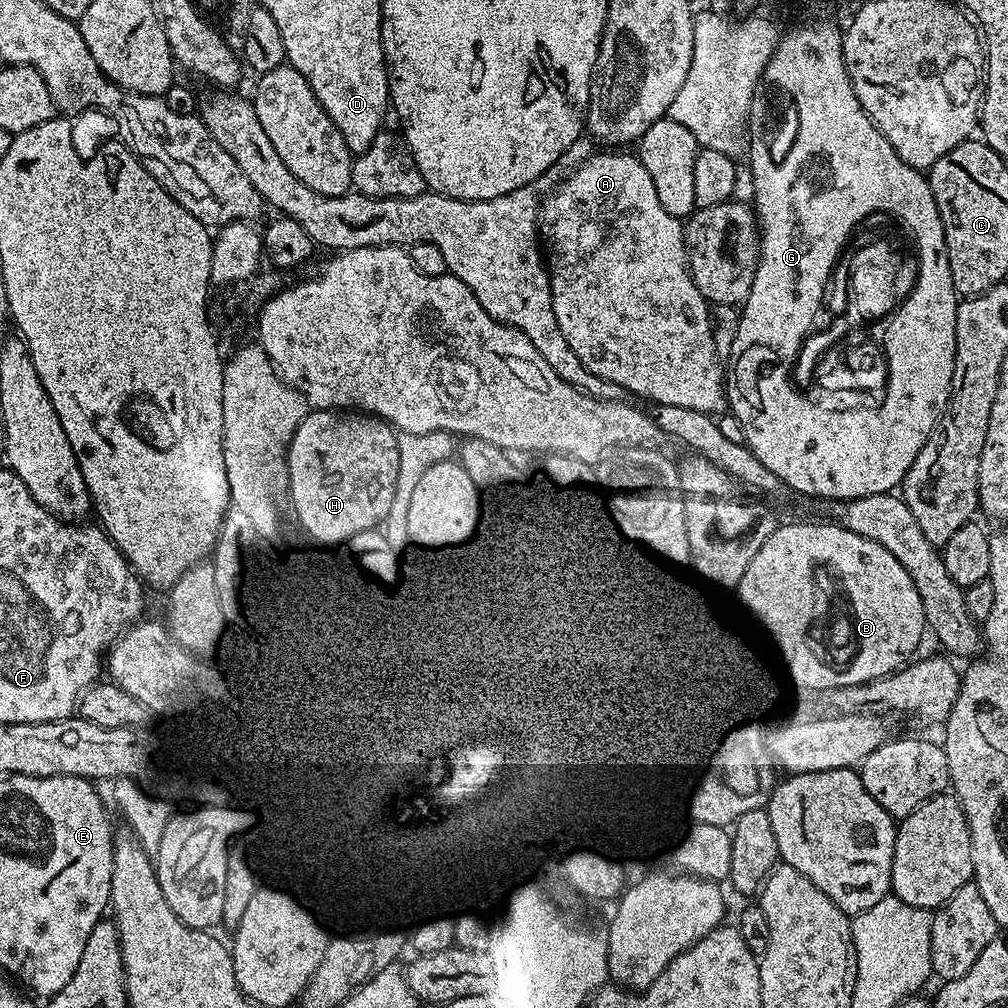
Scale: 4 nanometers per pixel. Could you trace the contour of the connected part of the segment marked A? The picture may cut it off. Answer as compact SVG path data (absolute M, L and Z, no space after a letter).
M628 150L604 151L608 152L597 151L577 168L571 169L552 191L543 197L540 205L538 232L546 245L546 267L552 287L554 318L558 318L558 326L566 342L570 342L570 350L578 354L582 366L586 366L590 374L616 384L625 393L637 392L648 400L656 400L657 405L686 406L690 410L709 414L723 413L726 408L726 372L722 367L721 357L716 355L710 305L698 290L698 286L694 286L692 271L688 268L688 247L684 241L684 224L681 217L670 214L663 208L662 202L658 202L654 182L650 179L646 166L642 166L639 155L632 153L631 156Z

